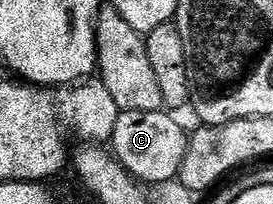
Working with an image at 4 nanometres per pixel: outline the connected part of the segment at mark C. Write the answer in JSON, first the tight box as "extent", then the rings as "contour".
{"extent":[110,111,190,186],"contour":[[[167,111],[121,112],[110,141],[111,151],[121,166],[141,185],[155,186],[177,179],[190,143],[189,133]]]}

